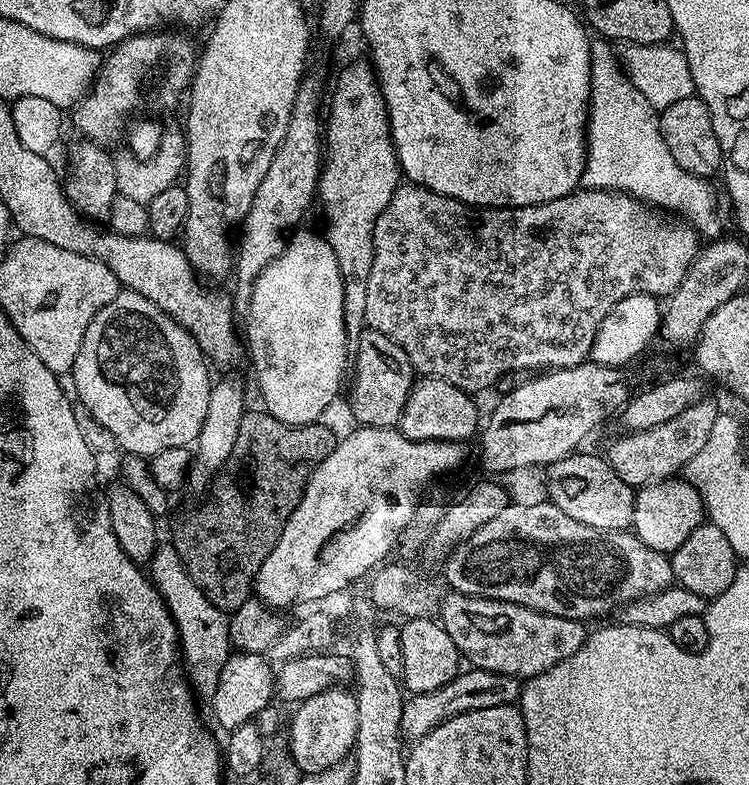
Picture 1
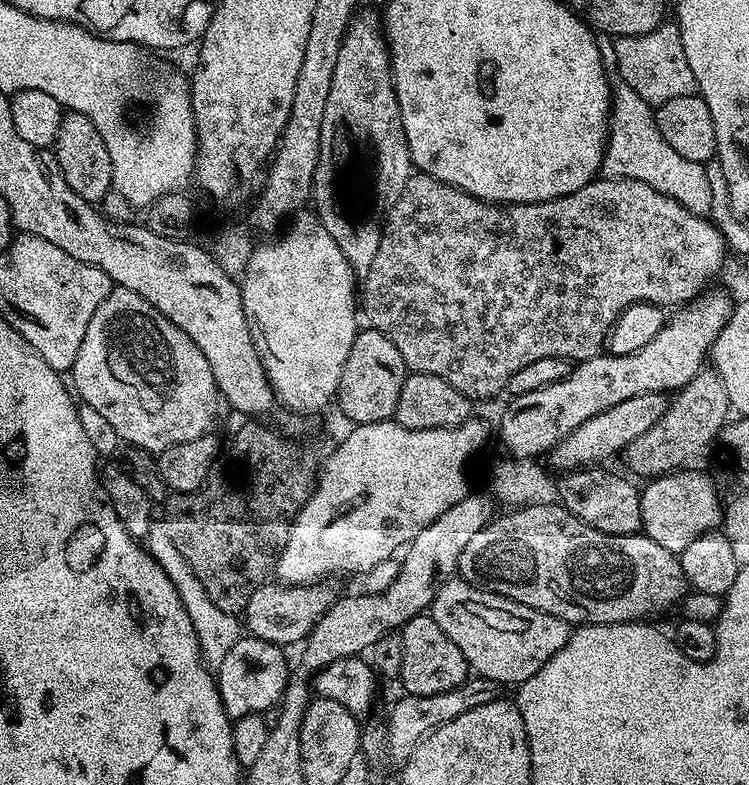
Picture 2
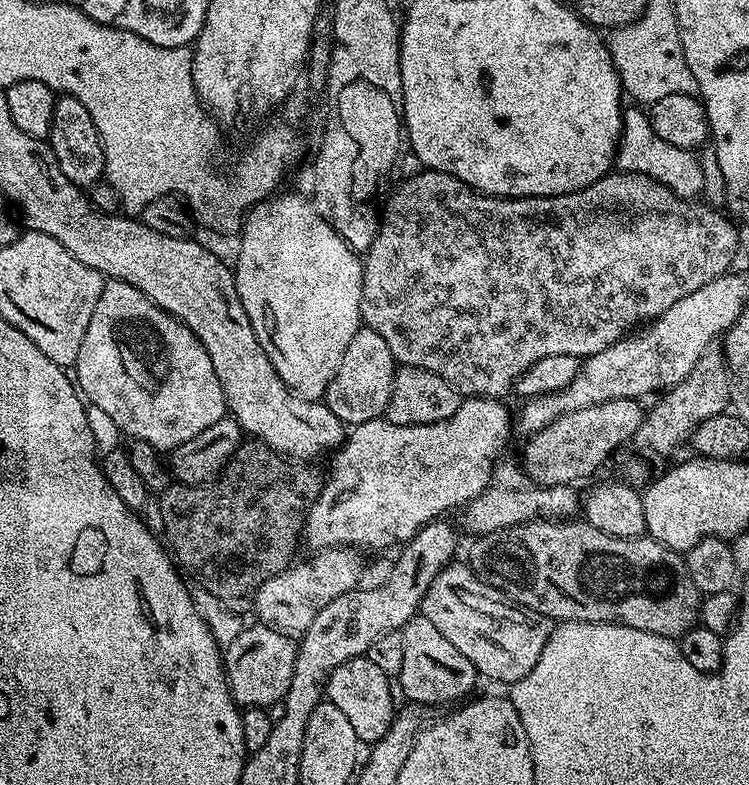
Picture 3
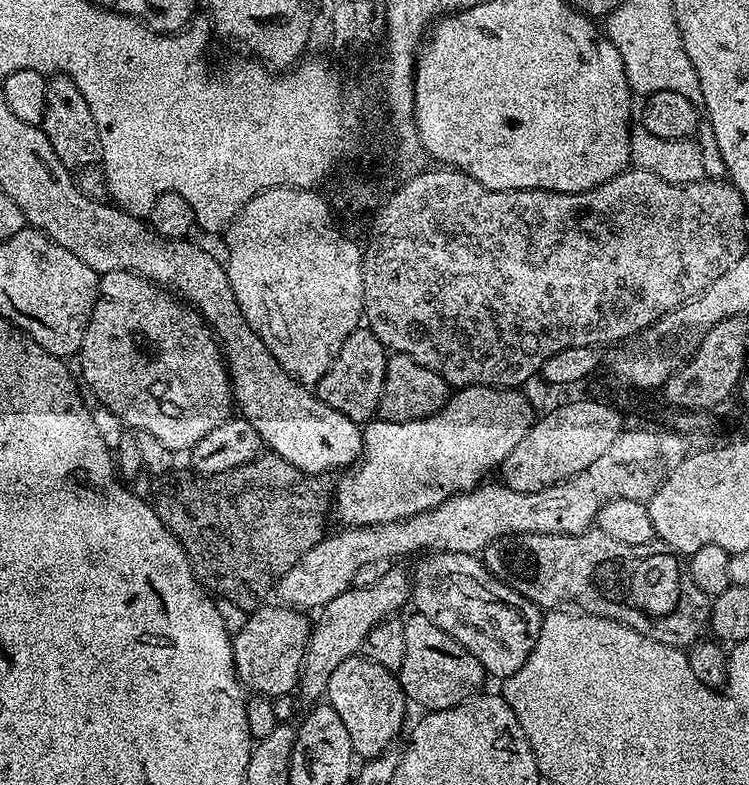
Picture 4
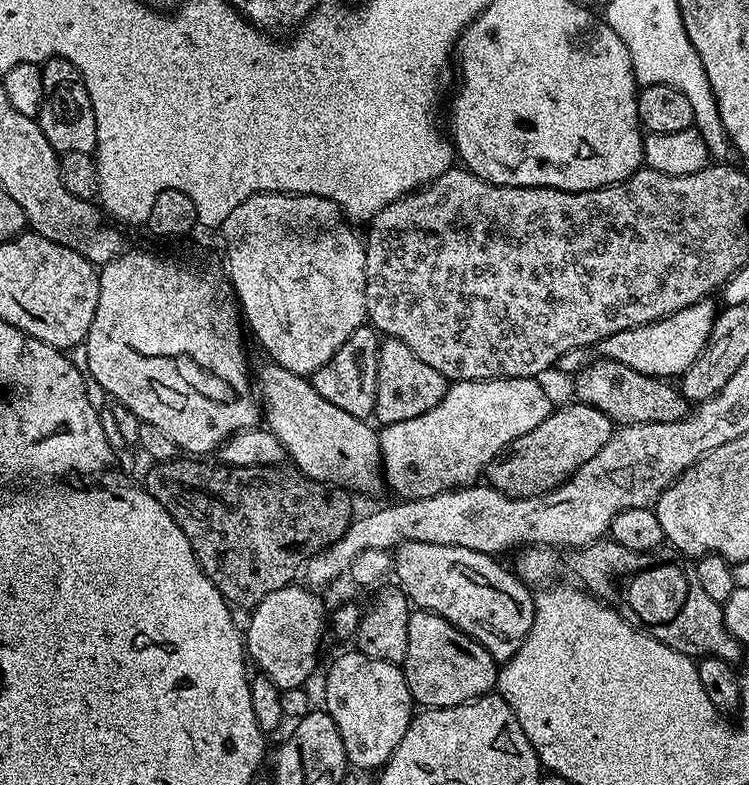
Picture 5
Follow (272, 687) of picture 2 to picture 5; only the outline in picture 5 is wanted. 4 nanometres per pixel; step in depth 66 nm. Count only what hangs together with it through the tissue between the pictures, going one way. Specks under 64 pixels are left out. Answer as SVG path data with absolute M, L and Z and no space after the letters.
M289 586L282 590L274 590L274 594L266 594L258 606L251 609L250 628L246 632L246 656L253 665L257 664L259 675L270 678L278 689L304 688L307 680L311 678L316 663L320 660L320 643L324 640L326 632L326 612L324 604L307 587L296 588Z

